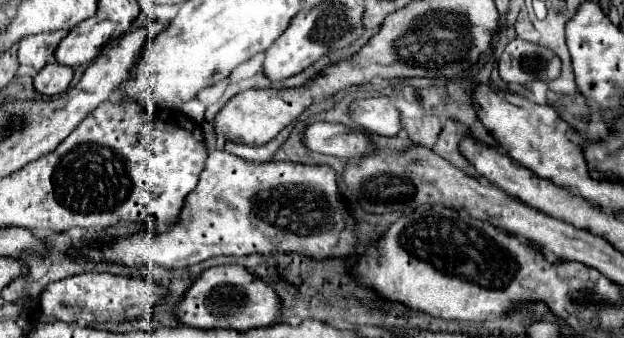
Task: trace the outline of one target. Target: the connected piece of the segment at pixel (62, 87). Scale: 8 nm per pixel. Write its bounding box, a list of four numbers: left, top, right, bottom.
[34,63,72,95]

